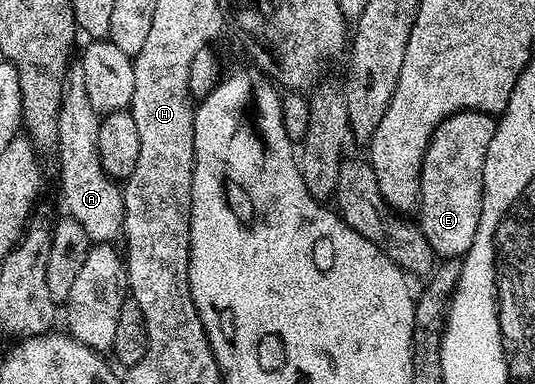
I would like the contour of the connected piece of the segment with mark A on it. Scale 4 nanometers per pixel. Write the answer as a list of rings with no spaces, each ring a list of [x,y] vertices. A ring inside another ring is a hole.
[[[75,67],[67,74],[61,99],[61,111],[57,123],[57,135],[59,144],[59,189],[63,192],[63,205],[66,216],[77,219],[81,227],[85,229],[85,235],[92,243],[115,243],[123,237],[123,191],[122,188],[101,167],[101,159],[97,151],[97,131],[101,115],[89,103],[89,94],[85,92],[85,79],[82,68]]]

